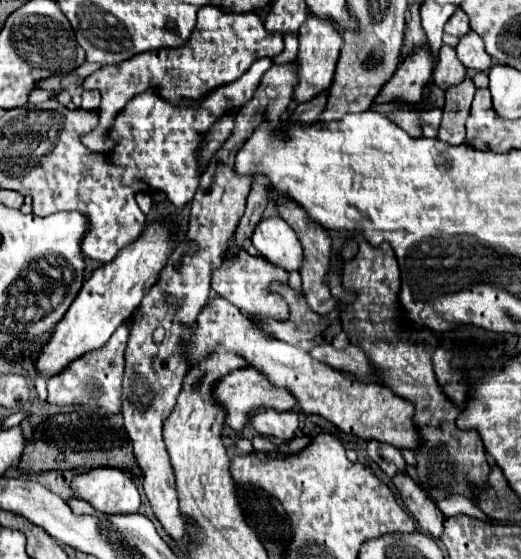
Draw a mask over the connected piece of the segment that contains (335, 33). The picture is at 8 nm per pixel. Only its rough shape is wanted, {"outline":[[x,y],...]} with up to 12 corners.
{"outline":[[307,18],[299,30],[293,100],[333,82],[341,34]]}

